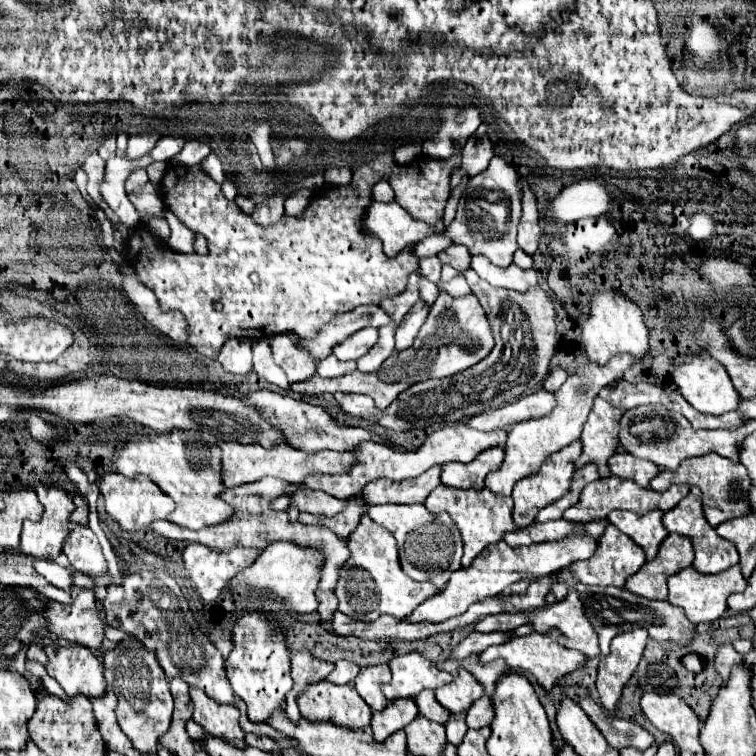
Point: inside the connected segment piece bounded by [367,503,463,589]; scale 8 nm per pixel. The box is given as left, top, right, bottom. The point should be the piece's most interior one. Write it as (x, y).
(429, 550)

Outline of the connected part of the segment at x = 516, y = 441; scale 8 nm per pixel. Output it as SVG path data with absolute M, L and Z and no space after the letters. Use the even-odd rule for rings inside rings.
M621 355L621 357L613 357L607 365L599 367L597 363L589 363L585 367L581 367L575 375L571 375L561 389L555 393L557 395L557 405L555 409L541 417L541 419L531 419L531 421L521 421L515 423L509 431L507 443L503 445L505 451L505 459L501 463L501 467L497 467L493 473L489 473L489 477L485 477L485 485L493 491L493 493L503 493L503 495L511 495L513 485L519 479L531 477L533 473L537 473L537 469L541 469L541 465L547 461L547 457L551 453L555 453L557 449L563 449L565 445L573 443L579 439L581 429L583 429L583 421L589 415L589 409L593 407L593 399L599 395L599 391L609 385L615 379L623 377L623 371L627 367L633 365L633 357L629 355Z

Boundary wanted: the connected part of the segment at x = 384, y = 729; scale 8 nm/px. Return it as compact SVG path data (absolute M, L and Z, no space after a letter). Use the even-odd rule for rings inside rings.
M405 697L405 699L397 699L397 701L389 701L387 707L379 713L373 713L371 719L371 727L373 727L373 735L377 741L385 741L391 733L403 729L405 725L409 725L415 717L417 717L417 705L413 699Z

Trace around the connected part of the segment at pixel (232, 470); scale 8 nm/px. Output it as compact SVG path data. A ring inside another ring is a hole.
M219 443L219 445L223 449L223 483L227 487L259 481L265 475L271 475L271 477L277 477L277 479L283 479L283 481L299 485L307 477L313 477L313 475L339 475L339 473L345 473L345 469L349 469L349 465L353 465L353 461L357 461L355 453L321 451L321 453L309 455L309 453L305 453L301 449L295 449L291 445L281 445L275 451L265 451L257 443L253 443L253 445Z

